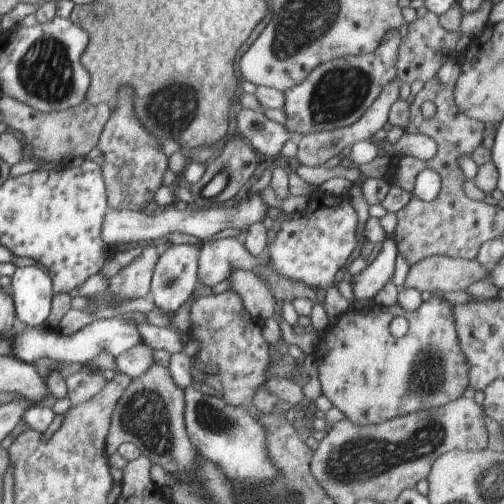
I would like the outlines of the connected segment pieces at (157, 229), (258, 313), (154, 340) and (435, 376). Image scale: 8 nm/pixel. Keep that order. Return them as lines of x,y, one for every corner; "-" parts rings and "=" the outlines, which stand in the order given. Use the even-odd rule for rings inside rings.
256,192
256,194
246,197
245,200
240,200
234,206
215,205
214,207
198,210
192,210
190,207
180,210
173,206
172,208
166,208
162,214
156,214
156,216
148,216
140,211
108,209
104,214
104,220
102,220
102,241
110,246
132,241
142,245
168,234
181,232
195,236
202,242
223,230
228,230
228,228
238,228
245,232
245,228
252,226
252,224
263,222
266,210
269,209
269,206
262,200
260,193
=
236,270
227,279
227,286
236,292
243,302
244,309
255,319
264,321
274,314
278,300
270,292
268,284
262,281
252,270
=
140,316
136,320
140,338
144,340
145,345
158,350
166,350
170,354
177,354
182,351
184,343
180,334
176,331
176,326
158,327
148,322
144,322
=
434,294
425,297
420,308
412,311
400,311
399,307
372,307
367,312
346,311
338,318
334,332
334,350
330,350
322,364
318,366
318,378
322,384
322,395
332,405
357,426
382,424
410,412
432,410
448,402
458,400
469,386
467,359
459,346
453,306
-
396,315
408,320
408,332
402,338
394,338
389,326

